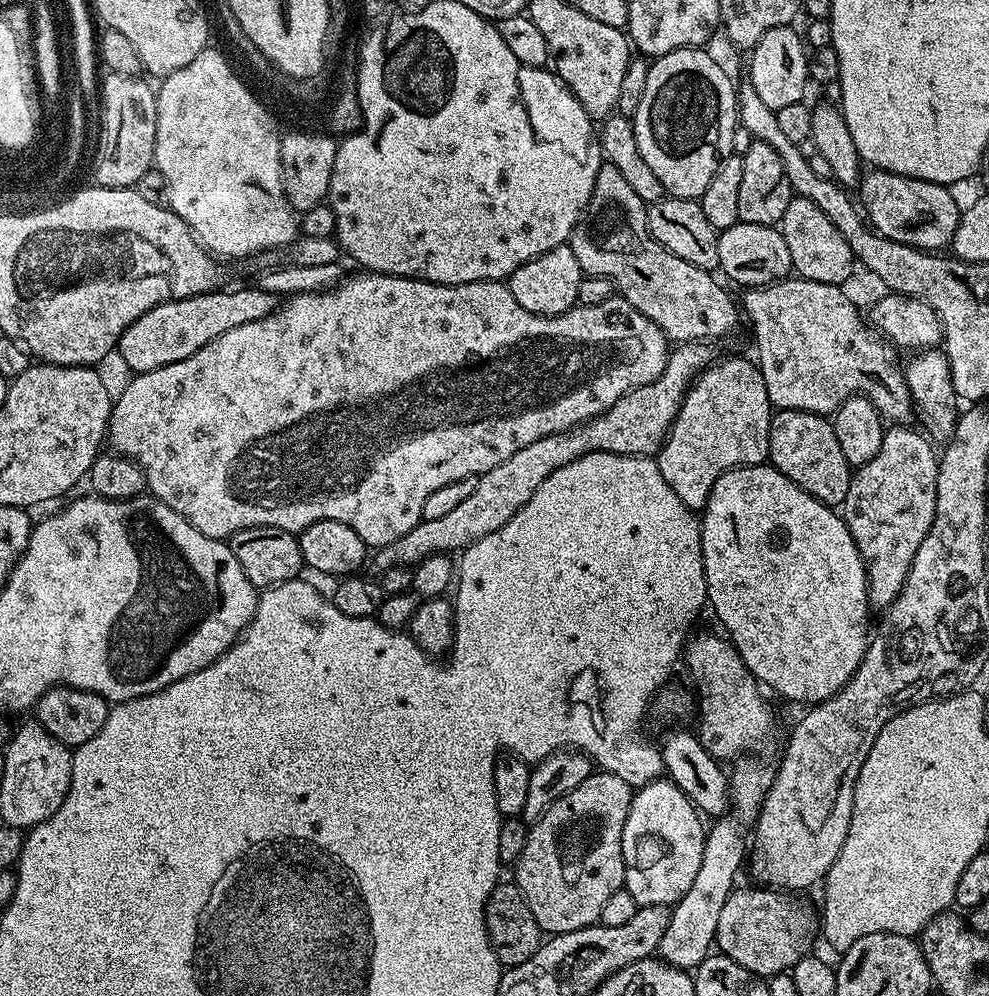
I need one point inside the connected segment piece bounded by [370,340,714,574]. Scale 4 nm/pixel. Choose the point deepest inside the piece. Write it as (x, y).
(637, 424)

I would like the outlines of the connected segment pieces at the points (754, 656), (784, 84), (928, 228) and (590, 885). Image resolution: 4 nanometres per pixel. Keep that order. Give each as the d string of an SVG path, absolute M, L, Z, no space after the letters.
M771 463L749 464L747 468L735 468L722 474L714 482L714 490L710 490L710 498L699 517L700 537L702 538L702 558L706 570L706 586L708 587L708 604L716 611L720 624L725 628L727 639L732 641L738 650L742 662L750 670L750 674L765 689L773 688L784 700L793 700L796 704L811 706L822 704L832 696L836 696L850 682L850 678L858 670L862 658L868 649L870 624L868 628L868 575L864 569L862 558L858 554L858 546L846 526L843 515L835 507L818 502L806 490L802 490L786 474L782 474Z
M783 24L774 30L766 30L766 34L762 34L762 38L757 44L750 49L752 56L748 60L747 79L752 81L754 90L758 90L758 98L762 98L762 102L766 102L766 106L770 106L770 110L777 112L782 110L782 106L794 106L801 103L805 99L804 91L810 88L808 79L808 58L809 49L806 47L806 41L799 31L795 32L795 27Z
M868 170L858 185L859 192L863 215L881 236L921 250L944 250L951 245L962 208L956 205L945 185L893 172Z
M603 770L593 771L579 786L574 786L566 794L562 794L527 829L528 837L520 857L514 863L514 882L522 890L530 910L534 910L534 918L538 922L541 933L555 934L582 930L599 921L602 905L619 888L624 887L624 855L622 854L622 830L626 826L626 814L630 814L630 802L634 789L618 774L610 774Z

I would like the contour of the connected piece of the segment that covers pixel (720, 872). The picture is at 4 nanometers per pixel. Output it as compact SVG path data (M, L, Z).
M743 757L729 773L729 809L717 817L705 835L702 863L690 890L672 908L670 922L657 948L659 957L665 963L684 971L694 970L713 949L717 934L719 915L726 904L726 898L737 885L736 876L748 854L746 836L755 827L765 794L769 792L775 776L775 767L754 758Z

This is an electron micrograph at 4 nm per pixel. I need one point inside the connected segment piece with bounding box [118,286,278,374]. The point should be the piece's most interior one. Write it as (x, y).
(173, 330)

